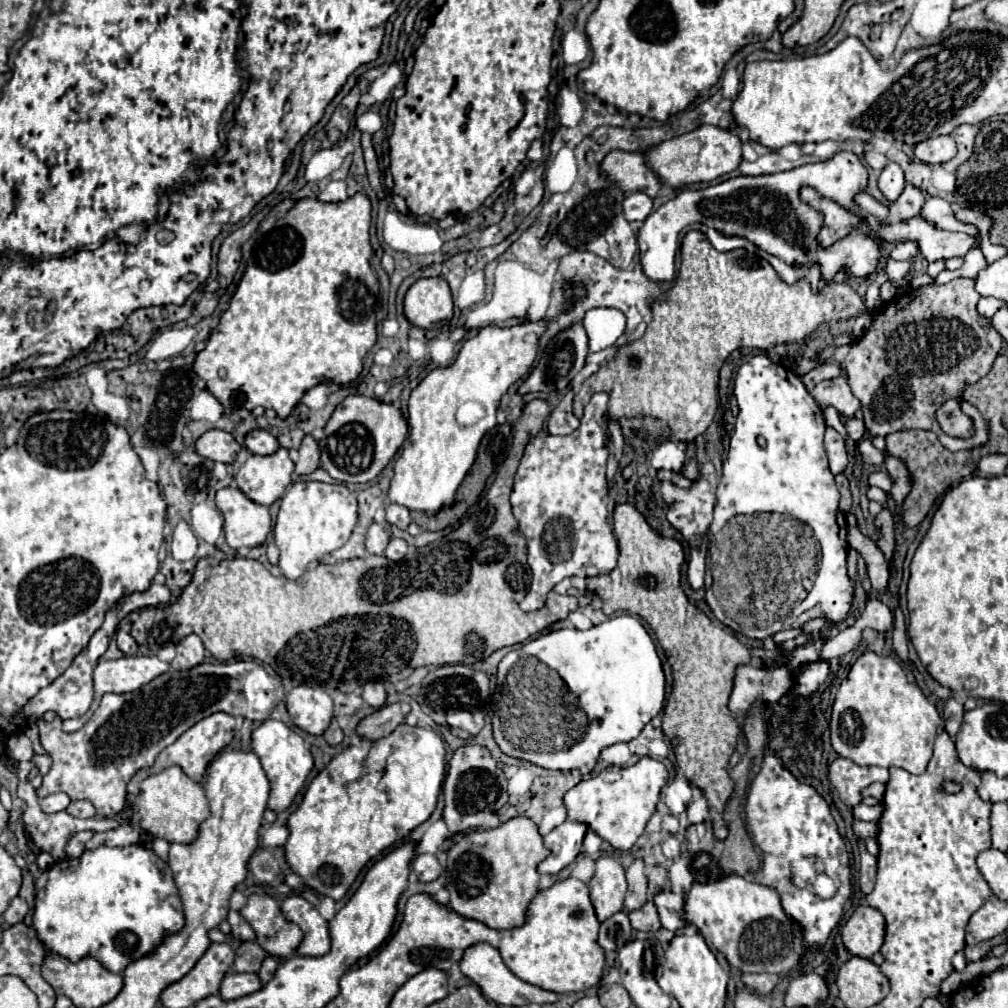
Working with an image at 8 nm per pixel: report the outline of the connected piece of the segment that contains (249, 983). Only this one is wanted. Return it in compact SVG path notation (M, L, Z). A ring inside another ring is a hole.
M228 972L224 976L224 982L220 986L220 996L224 1000L234 1000L234 998L242 998L248 996L256 990L262 988L262 982L258 978L258 974L238 974L238 972Z

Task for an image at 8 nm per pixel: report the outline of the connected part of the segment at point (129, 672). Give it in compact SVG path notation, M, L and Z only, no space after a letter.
M124 656L118 660L100 660L94 670L94 702L90 710L80 718L64 720L64 730L66 732L80 730L98 708L102 694L134 692L168 670L170 664L160 660L158 656Z

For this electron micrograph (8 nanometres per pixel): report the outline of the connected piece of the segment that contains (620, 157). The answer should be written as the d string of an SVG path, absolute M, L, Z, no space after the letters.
M614 150L602 160L602 172L624 192L644 192L656 198L664 182L652 172L642 152Z

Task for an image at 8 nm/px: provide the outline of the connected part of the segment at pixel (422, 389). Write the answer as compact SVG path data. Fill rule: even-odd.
M526 322L512 328L486 326L474 338L466 340L454 364L432 370L410 394L408 426L410 434L394 464L388 502L416 512L438 512L454 502L454 494L474 464L482 436L496 426L496 410L508 388L522 378L534 358L536 344L526 342L530 332L542 330L542 322ZM466 402L484 406L482 418L472 424L458 424L456 410Z

